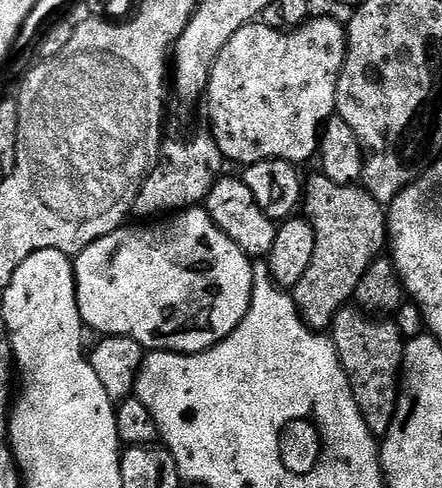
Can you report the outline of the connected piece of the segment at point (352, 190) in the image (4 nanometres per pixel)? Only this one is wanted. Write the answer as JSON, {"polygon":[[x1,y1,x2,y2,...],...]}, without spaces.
{"polygon":[[321,174,306,177,301,188,301,212,313,228,315,235,315,249,313,250,313,262,309,262,309,270,305,270,305,278,297,282,293,289,295,308,304,324,312,330,327,330,335,321,335,315,342,308,348,307,349,301,357,290,357,282,361,282,361,274,369,270,369,266,384,251,387,234,387,213,384,205,378,204,367,189,353,184,337,184,329,182]]}

